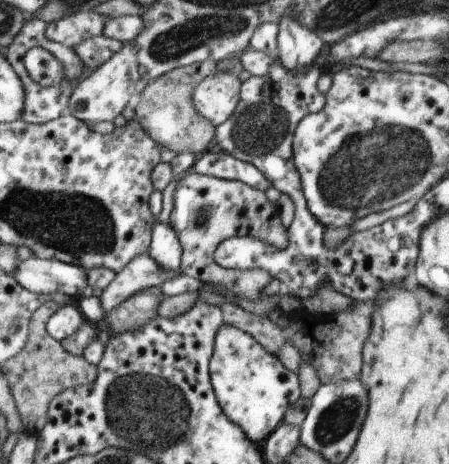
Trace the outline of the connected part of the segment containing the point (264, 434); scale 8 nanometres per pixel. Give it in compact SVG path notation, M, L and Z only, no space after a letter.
M223 325L217 332L209 374L222 411L259 446L283 423L285 413L294 402L300 400L301 385L297 373L285 368L278 355L265 350L256 338L236 326Z

